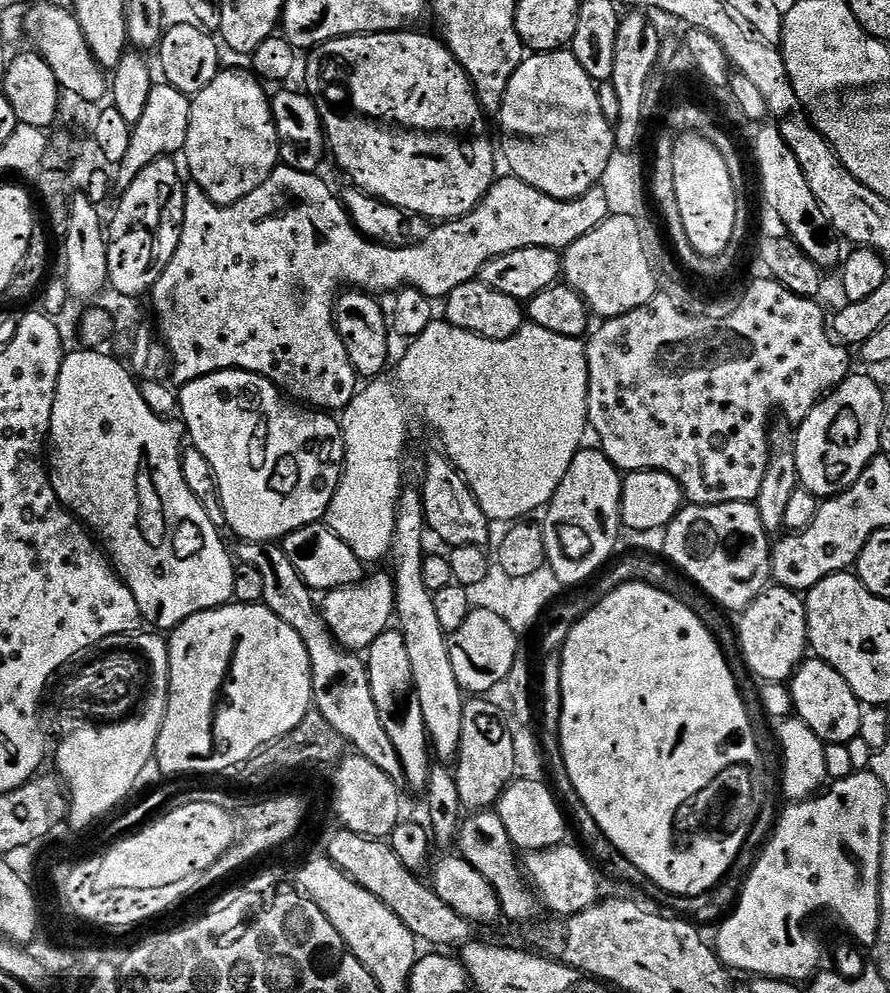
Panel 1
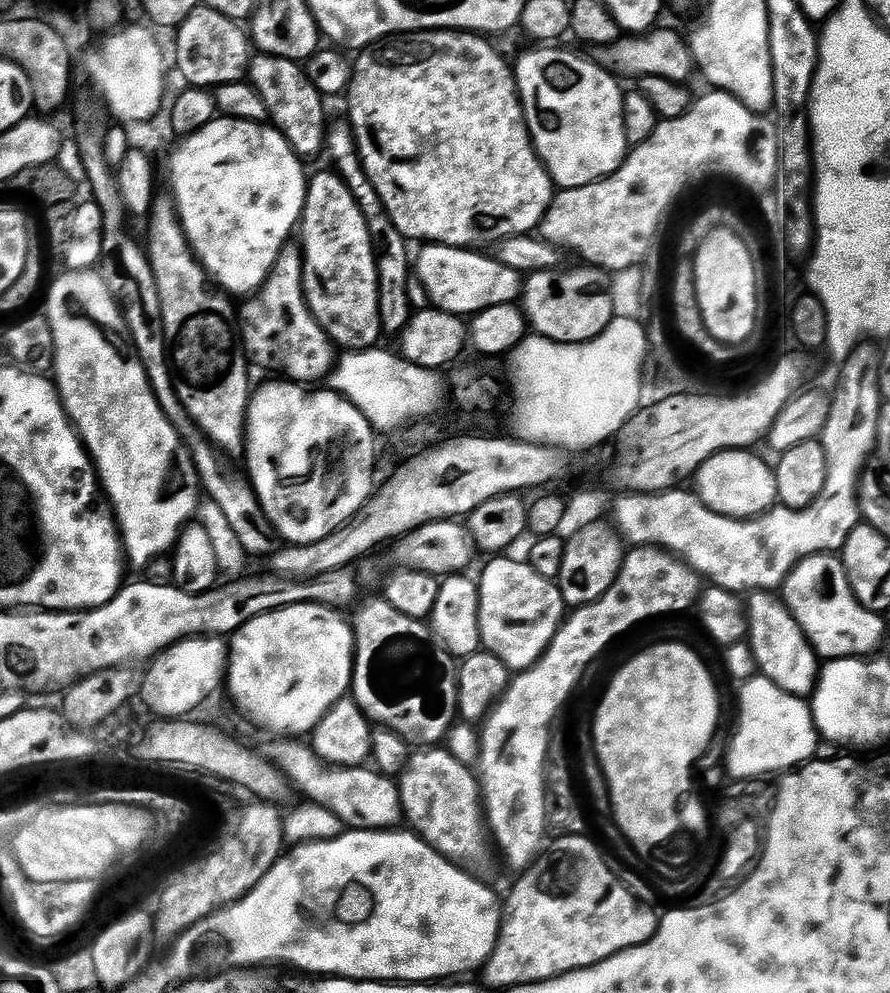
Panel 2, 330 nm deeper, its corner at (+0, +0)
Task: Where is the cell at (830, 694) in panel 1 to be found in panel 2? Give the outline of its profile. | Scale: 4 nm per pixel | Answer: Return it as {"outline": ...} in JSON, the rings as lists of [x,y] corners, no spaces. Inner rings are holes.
{"outline":[[[756,590],[747,597],[748,618],[747,639],[752,646],[757,669],[767,680],[772,680],[779,688],[801,698],[811,697],[816,691],[818,677],[822,671],[821,661],[812,644],[804,636],[798,622],[788,611],[783,599],[776,600],[771,591]]]}

